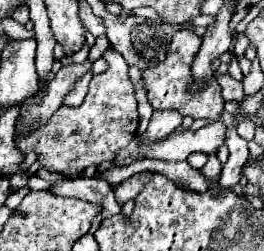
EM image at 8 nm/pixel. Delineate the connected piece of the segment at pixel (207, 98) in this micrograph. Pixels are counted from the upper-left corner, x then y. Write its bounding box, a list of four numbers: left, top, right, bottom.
[142,28,224,122]

